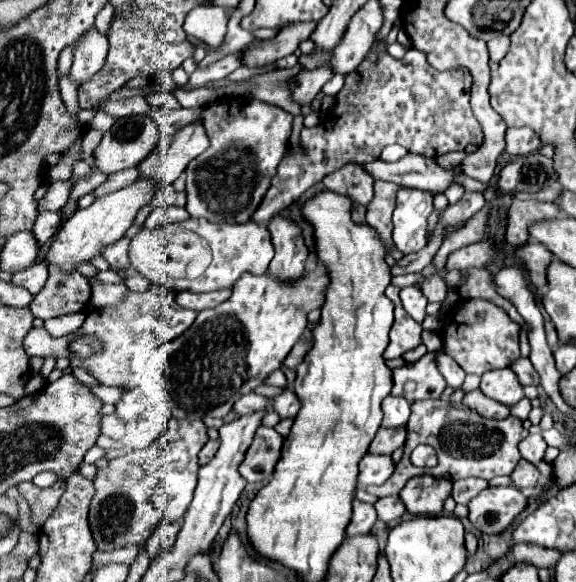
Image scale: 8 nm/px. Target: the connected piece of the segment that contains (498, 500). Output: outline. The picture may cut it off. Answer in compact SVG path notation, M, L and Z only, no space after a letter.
M512 486L486 488L468 504L468 520L482 534L500 534L526 508L526 498Z

